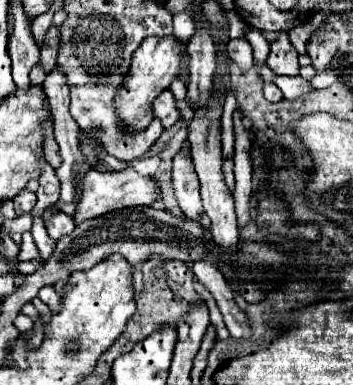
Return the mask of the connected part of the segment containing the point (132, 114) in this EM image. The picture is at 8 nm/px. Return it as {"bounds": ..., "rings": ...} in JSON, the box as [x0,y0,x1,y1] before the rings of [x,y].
{"bounds":[116,37,186,131],"rings":[[[148,37],[144,39],[144,45],[136,49],[132,63],[130,63],[130,73],[122,85],[122,91],[116,95],[116,109],[124,125],[132,131],[144,129],[154,113],[152,113],[152,101],[170,87],[170,83],[178,77],[180,65],[186,59],[186,43],[176,41],[174,37]]]}

